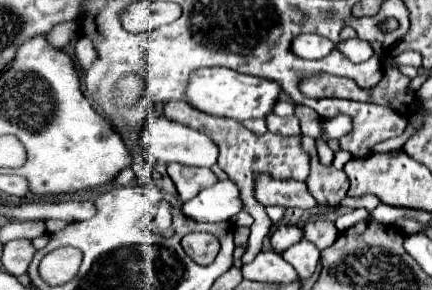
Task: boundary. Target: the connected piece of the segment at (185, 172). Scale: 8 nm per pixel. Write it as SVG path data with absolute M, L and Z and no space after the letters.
M171 164L167 172L177 186L177 192L181 194L183 202L191 200L195 194L199 194L199 190L217 182L217 176L209 168L187 168L183 164Z

